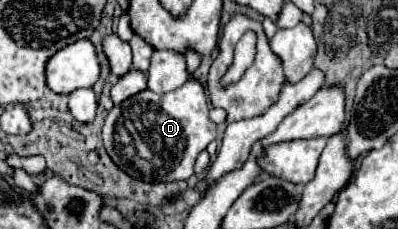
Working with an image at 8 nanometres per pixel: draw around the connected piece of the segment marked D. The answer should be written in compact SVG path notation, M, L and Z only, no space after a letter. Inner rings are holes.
M188 81L176 91L170 93L154 93L154 91L142 91L140 95L134 95L132 99L126 99L120 105L114 105L114 109L108 113L104 127L102 127L102 139L104 147L110 155L110 159L130 177L140 181L182 181L188 179L194 173L194 161L198 153L206 149L210 141L216 139L216 125L208 119L208 95L200 81Z

